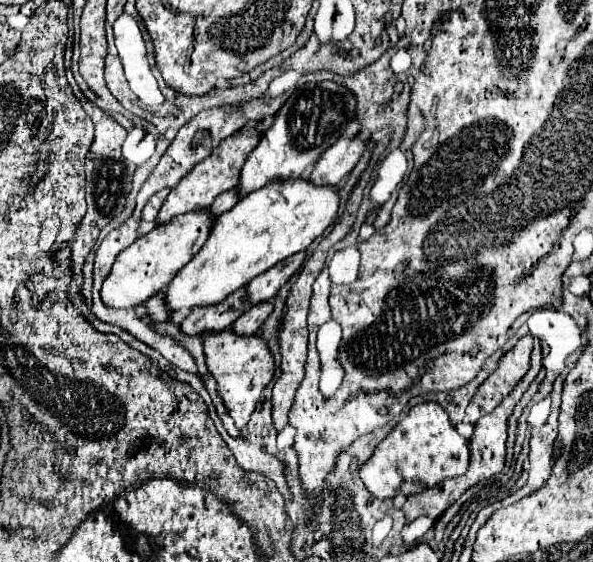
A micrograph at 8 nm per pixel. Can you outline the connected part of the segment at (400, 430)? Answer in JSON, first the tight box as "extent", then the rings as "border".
{"extent":[360,402,468,500],"border":[[[422,402],[414,406],[408,416],[400,420],[394,430],[376,446],[372,458],[362,464],[360,478],[376,498],[384,500],[398,494],[410,496],[432,488],[442,480],[462,476],[468,470],[468,462],[468,440],[456,432],[444,408],[440,408],[436,402]]]}

